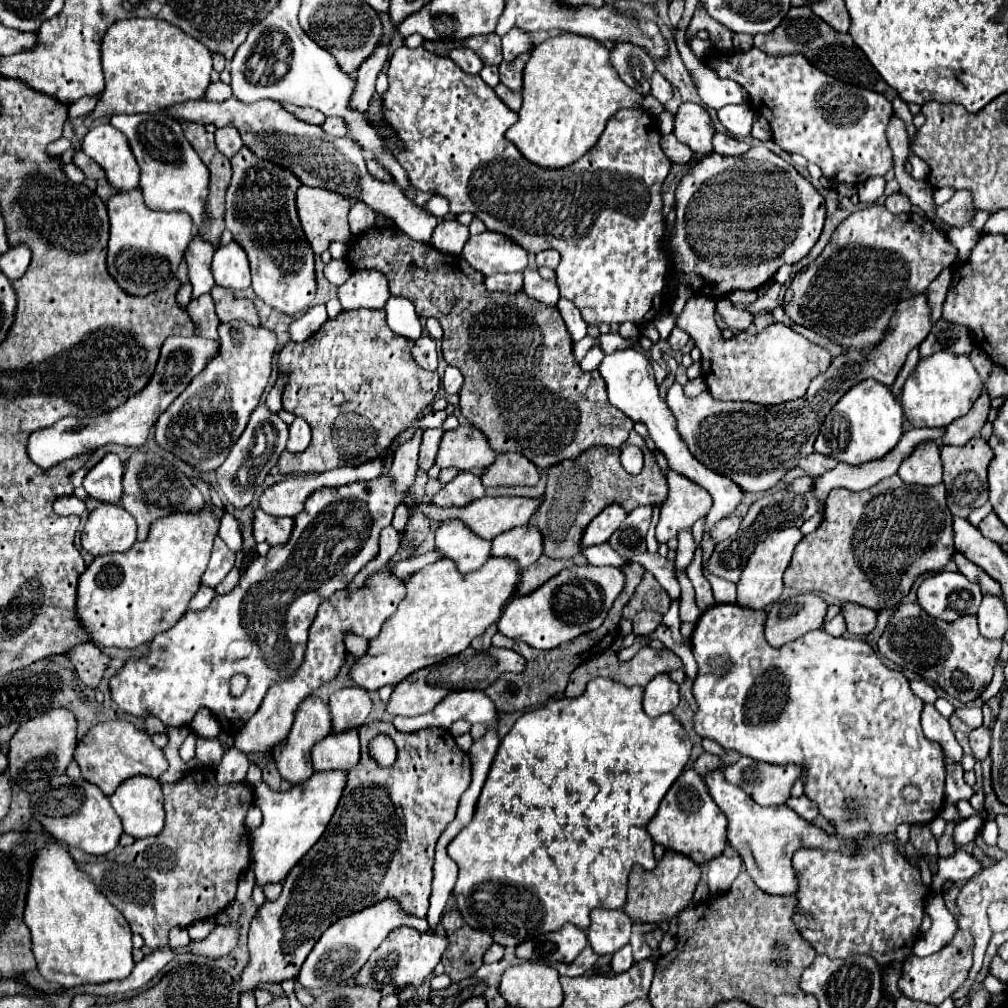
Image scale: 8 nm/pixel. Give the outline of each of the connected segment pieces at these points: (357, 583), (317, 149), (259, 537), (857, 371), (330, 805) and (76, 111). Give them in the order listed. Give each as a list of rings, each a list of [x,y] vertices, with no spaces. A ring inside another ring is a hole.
[[[389,525],[387,529],[383,529],[383,533],[381,533],[381,551],[379,551],[379,555],[377,555],[359,575],[355,575],[351,583],[346,587],[346,590],[348,592],[353,592],[360,588],[375,571],[379,571],[379,569],[397,553],[399,543],[401,543],[401,533],[397,533],[391,525]]]
[[[235,97],[223,101],[223,103],[211,103],[207,99],[203,101],[187,101],[187,105],[175,105],[175,109],[167,109],[175,119],[187,119],[197,123],[213,123],[217,127],[233,125],[239,133],[243,143],[259,157],[273,161],[291,173],[309,187],[321,187],[327,191],[335,191],[347,199],[363,201],[373,211],[383,213],[391,217],[395,225],[414,241],[429,243],[431,235],[437,225],[437,217],[425,215],[423,206],[417,206],[407,199],[399,189],[393,189],[393,183],[383,183],[369,175],[365,167],[361,147],[351,137],[331,137],[321,127],[309,125],[299,121],[295,115],[291,115],[287,109],[281,107],[281,103],[275,103],[271,99],[261,99],[255,103],[243,103]]]
[[[261,509],[255,511],[253,537],[257,543],[269,543],[271,547],[287,545],[293,527],[295,527],[295,521],[291,517],[271,517]]]
[[[917,295],[911,297],[907,301],[903,301],[897,311],[893,313],[889,327],[883,335],[883,339],[879,343],[875,343],[869,351],[855,351],[853,347],[847,349],[845,353],[841,353],[839,357],[835,357],[829,365],[829,369],[825,373],[819,373],[807,393],[801,399],[795,401],[787,401],[787,403],[779,403],[779,405],[755,405],[755,403],[747,403],[747,401],[717,401],[711,397],[709,391],[703,391],[697,397],[687,397],[683,393],[683,385],[673,383],[667,389],[667,405],[673,411],[673,415],[679,421],[679,433],[681,437],[689,443],[689,451],[709,469],[731,477],[741,489],[751,491],[751,493],[763,493],[771,487],[775,487],[781,477],[791,471],[795,467],[795,461],[799,461],[799,457],[805,457],[807,453],[813,453],[813,443],[817,439],[817,433],[827,417],[827,413],[833,409],[833,405],[859,381],[865,381],[869,377],[877,379],[879,383],[891,387],[897,373],[901,371],[907,353],[917,347],[931,331],[931,321],[929,321],[929,305],[927,305],[927,297],[925,295]]]
[[[315,773],[299,787],[291,787],[285,793],[269,791],[265,783],[255,789],[255,803],[263,811],[263,823],[251,831],[251,863],[255,883],[265,887],[269,883],[281,883],[299,859],[319,841],[329,819],[335,813],[339,797],[343,793],[347,773]]]
[[[83,97],[79,101],[75,101],[73,105],[67,107],[67,121],[73,121],[73,119],[79,119],[79,117],[85,117],[87,113],[91,113],[95,109],[95,103],[97,103],[97,97]]]

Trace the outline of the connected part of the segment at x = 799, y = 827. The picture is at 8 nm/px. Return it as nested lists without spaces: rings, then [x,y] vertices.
[[[711,771],[705,775],[707,789],[711,797],[717,801],[719,809],[725,813],[729,821],[727,839],[729,845],[741,855],[747,873],[751,873],[755,885],[769,895],[795,895],[799,889],[797,871],[793,869],[793,853],[801,847],[821,849],[821,851],[841,851],[845,855],[853,855],[857,841],[847,843],[839,837],[827,835],[823,829],[815,827],[809,821],[803,821],[795,811],[787,809],[787,805],[769,805],[763,807],[747,797],[737,785],[723,781],[723,773]]]

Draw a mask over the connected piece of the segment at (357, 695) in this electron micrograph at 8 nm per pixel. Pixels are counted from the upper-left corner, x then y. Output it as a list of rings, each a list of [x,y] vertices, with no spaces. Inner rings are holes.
[[[359,687],[339,689],[329,699],[333,717],[333,731],[343,733],[347,729],[359,729],[371,713],[371,697]]]

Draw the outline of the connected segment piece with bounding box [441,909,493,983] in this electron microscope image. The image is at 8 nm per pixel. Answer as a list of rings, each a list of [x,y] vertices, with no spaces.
[[[457,909],[447,911],[441,919],[449,945],[441,957],[445,973],[453,983],[471,977],[483,965],[483,953],[491,947],[491,935],[471,929]]]

